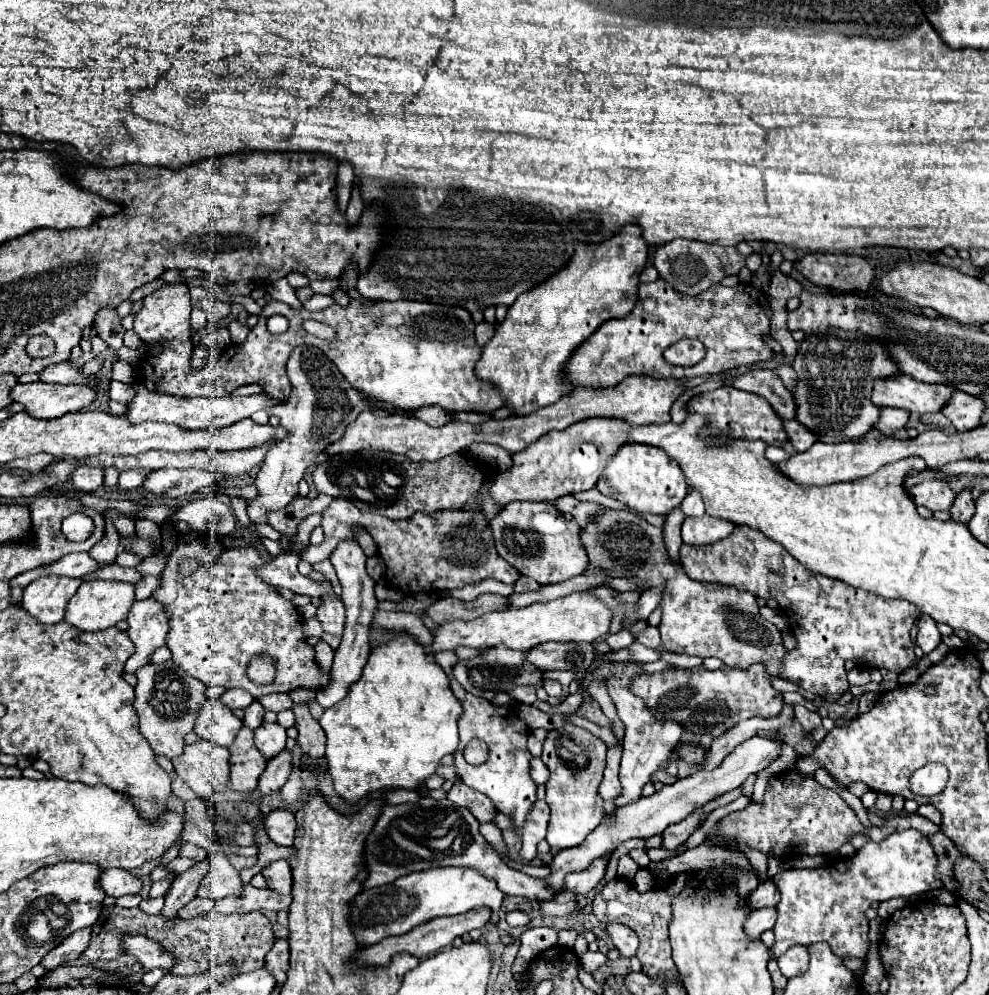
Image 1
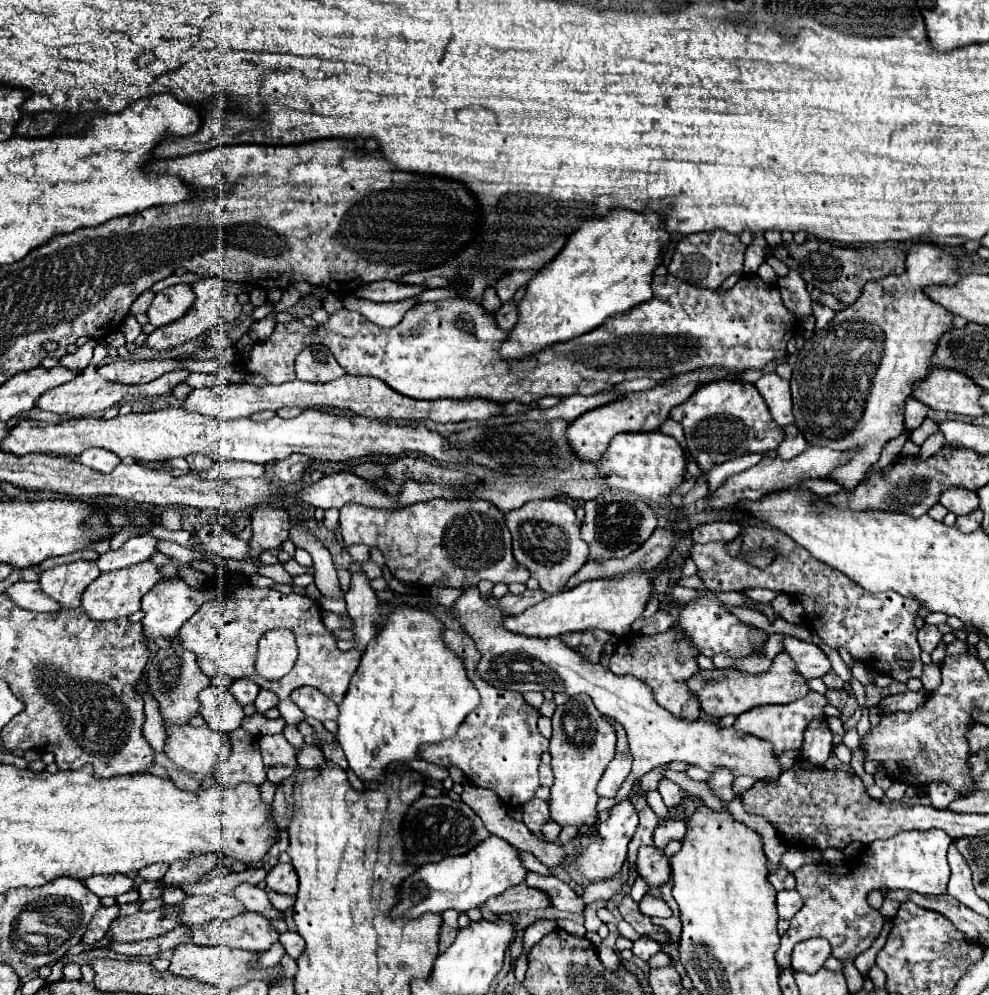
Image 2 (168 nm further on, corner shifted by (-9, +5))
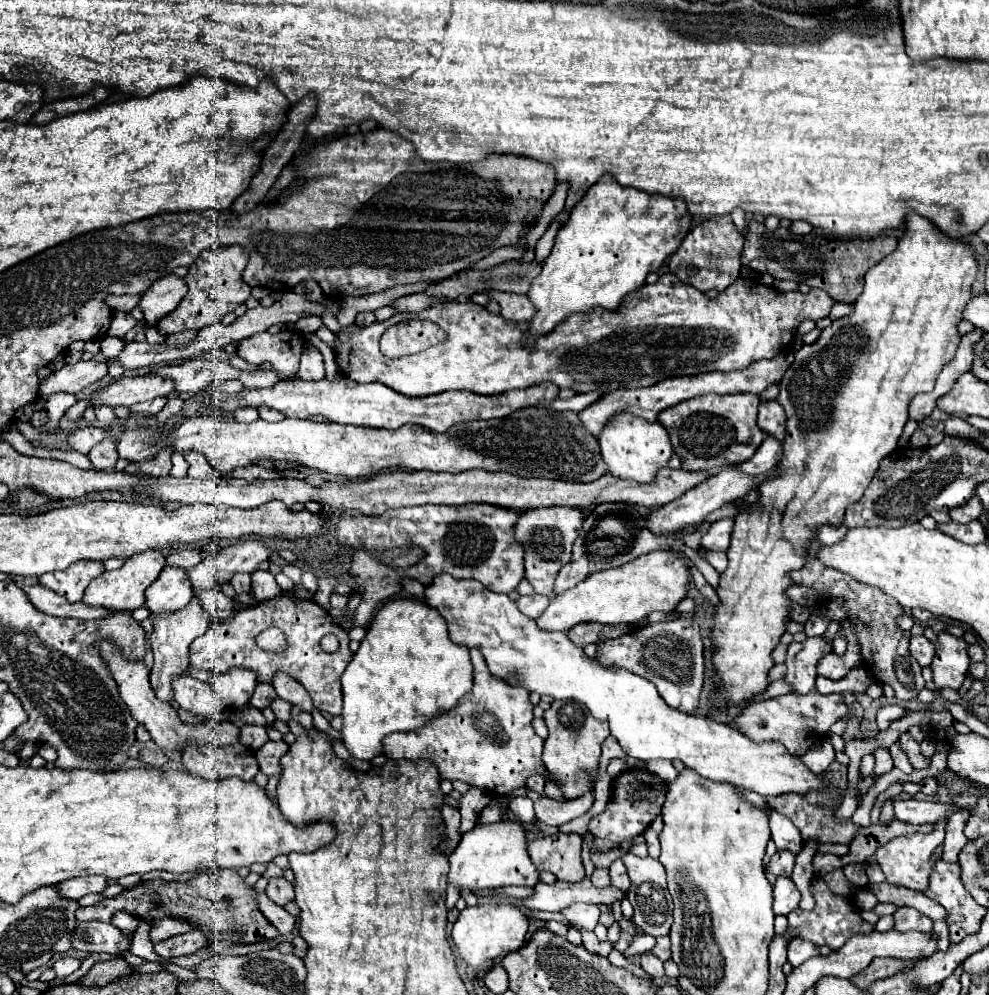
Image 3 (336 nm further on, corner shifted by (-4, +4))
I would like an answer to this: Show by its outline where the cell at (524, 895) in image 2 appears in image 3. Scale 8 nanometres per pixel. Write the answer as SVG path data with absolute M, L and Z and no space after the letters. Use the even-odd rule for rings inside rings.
M589 878L569 884L557 880L555 884L543 884L539 882L535 886L535 896L523 900L523 904L531 910L547 910L547 912L561 912L565 906L571 906L575 902L583 904L613 904L617 900L627 898L627 892L617 890L615 886L607 888L595 888Z

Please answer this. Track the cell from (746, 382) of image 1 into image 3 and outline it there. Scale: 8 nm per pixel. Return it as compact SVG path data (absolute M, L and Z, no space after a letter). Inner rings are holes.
M769 400L769 402L761 402L759 406L759 428L777 438L783 440L783 432L785 432L785 412L781 408L781 404L777 400Z

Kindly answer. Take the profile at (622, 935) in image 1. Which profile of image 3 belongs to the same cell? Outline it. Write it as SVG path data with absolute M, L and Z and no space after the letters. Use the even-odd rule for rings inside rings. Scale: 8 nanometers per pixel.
M641 954L641 968L651 976L651 978L663 978L665 970L663 970L663 962L651 954Z

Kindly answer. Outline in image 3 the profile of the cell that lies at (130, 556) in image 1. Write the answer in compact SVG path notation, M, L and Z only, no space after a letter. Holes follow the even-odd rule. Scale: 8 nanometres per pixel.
M181 548L175 554L167 556L167 564L175 564L175 566L183 566L183 568L193 568L201 560L203 560L203 556L201 556L201 552L197 548L191 548L191 550L189 548Z

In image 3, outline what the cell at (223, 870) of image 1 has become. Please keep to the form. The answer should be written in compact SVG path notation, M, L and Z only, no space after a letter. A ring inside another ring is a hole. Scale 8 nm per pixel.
M259 894L259 896L257 896L257 902L259 902L259 908L261 908L263 916L265 916L281 934L289 934L289 932L295 928L295 918L293 918L283 906L277 906L277 904L271 902L265 894Z

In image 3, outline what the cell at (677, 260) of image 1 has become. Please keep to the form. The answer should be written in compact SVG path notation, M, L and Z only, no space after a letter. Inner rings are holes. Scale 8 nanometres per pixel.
M717 216L695 226L679 246L679 250L669 258L669 270L681 280L697 290L719 290L723 292L739 278L741 268L741 250L743 236L735 228L731 216Z

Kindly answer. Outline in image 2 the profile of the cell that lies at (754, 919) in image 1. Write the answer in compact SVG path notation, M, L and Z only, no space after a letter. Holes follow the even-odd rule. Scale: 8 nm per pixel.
M794 889L782 891L776 895L776 905L778 905L778 917L780 919L792 919L802 907L802 897Z

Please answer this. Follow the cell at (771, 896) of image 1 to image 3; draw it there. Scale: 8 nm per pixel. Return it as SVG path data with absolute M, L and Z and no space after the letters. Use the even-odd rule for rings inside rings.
M777 850L777 852L771 856L769 870L771 870L775 876L791 876L793 864L795 864L795 854L793 854L793 852L789 852L789 850Z

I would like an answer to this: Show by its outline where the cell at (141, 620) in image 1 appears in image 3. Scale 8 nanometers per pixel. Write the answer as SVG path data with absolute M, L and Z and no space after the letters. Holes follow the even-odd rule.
M165 566L159 578L147 588L145 606L153 614L161 614L165 610L179 610L187 606L193 598L193 588L185 568Z

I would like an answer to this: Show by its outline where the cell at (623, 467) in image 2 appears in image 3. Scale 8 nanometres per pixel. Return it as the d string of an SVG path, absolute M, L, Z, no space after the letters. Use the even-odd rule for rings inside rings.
M621 412L609 418L609 424L605 424L605 428L599 434L599 444L601 456L609 466L609 474L613 474L615 478L635 480L639 484L653 482L657 470L667 466L669 458L673 456L667 430L659 422L647 422L643 418L633 416L631 412Z

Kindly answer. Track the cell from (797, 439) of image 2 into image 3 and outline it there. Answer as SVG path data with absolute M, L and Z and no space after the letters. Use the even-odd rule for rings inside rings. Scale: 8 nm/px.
M767 436L765 442L757 448L757 454L753 454L753 458L749 458L749 462L735 466L735 470L749 474L749 476L765 474L765 472L773 470L773 466L779 462L779 458L781 458L781 442Z

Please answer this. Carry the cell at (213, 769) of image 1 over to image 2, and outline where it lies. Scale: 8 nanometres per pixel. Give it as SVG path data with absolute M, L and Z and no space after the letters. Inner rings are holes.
M208 725L204 727L170 727L166 729L168 739L166 739L166 749L164 753L178 765L178 769L190 773L190 775L214 775L216 767L220 761L226 761L232 751L230 737L226 733L214 733Z

